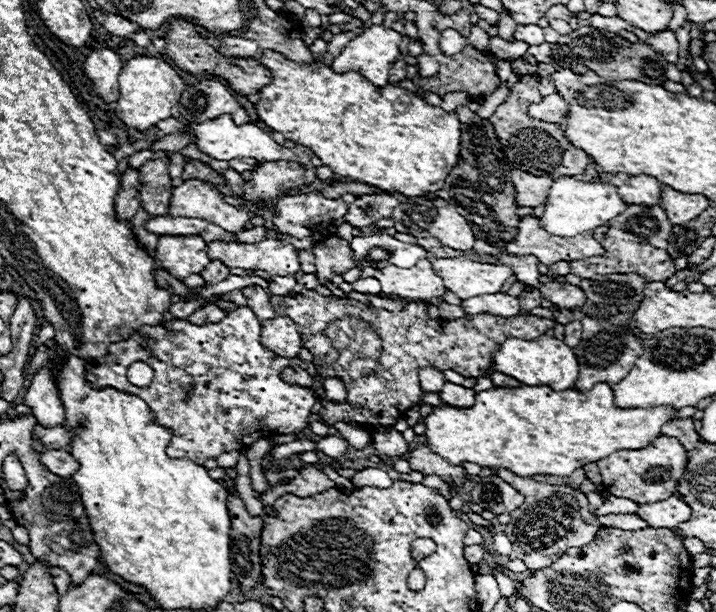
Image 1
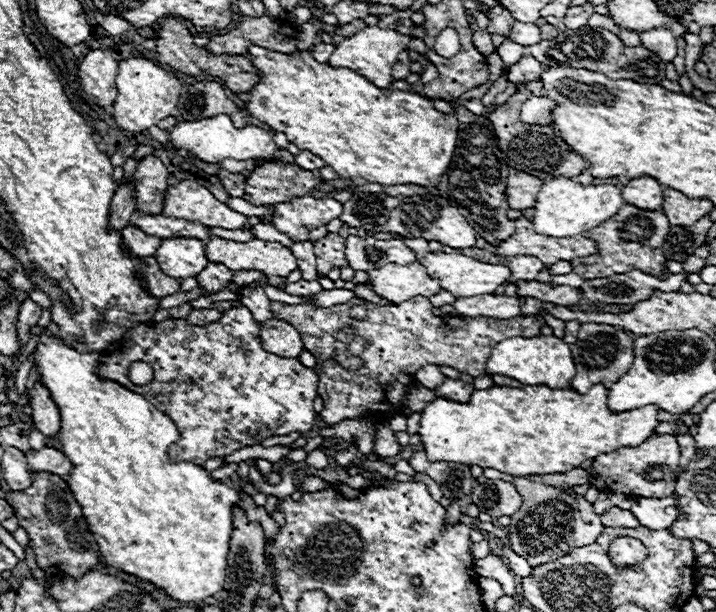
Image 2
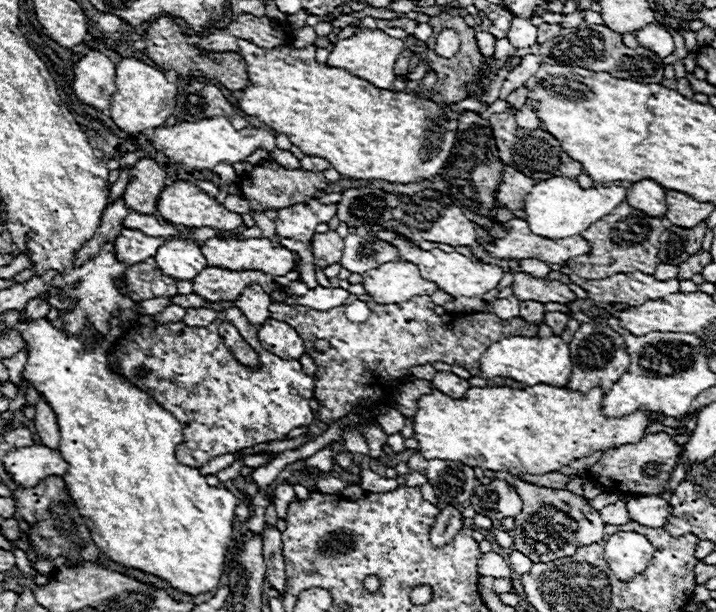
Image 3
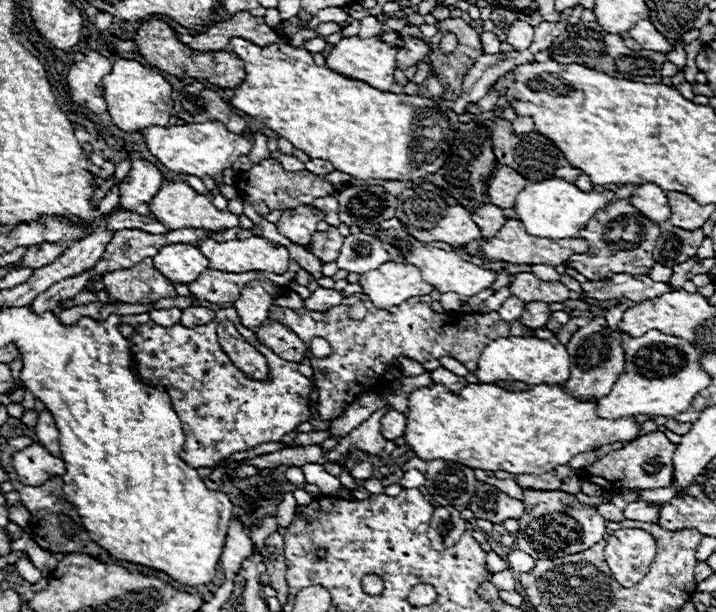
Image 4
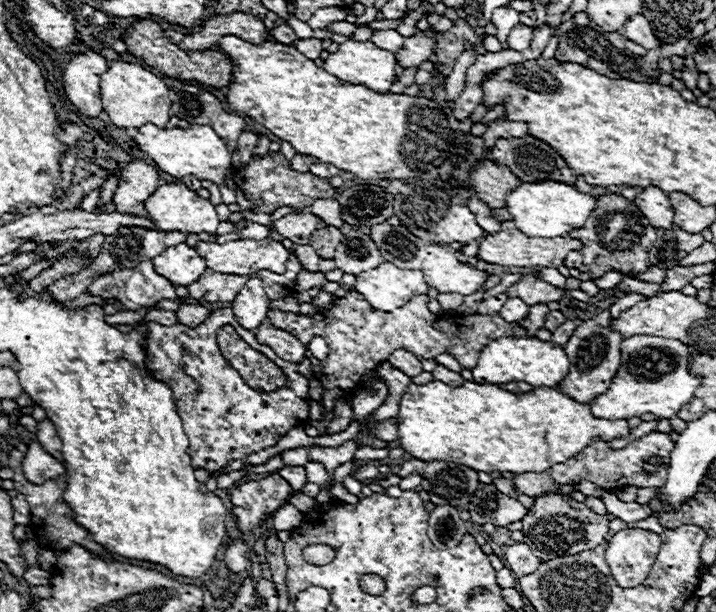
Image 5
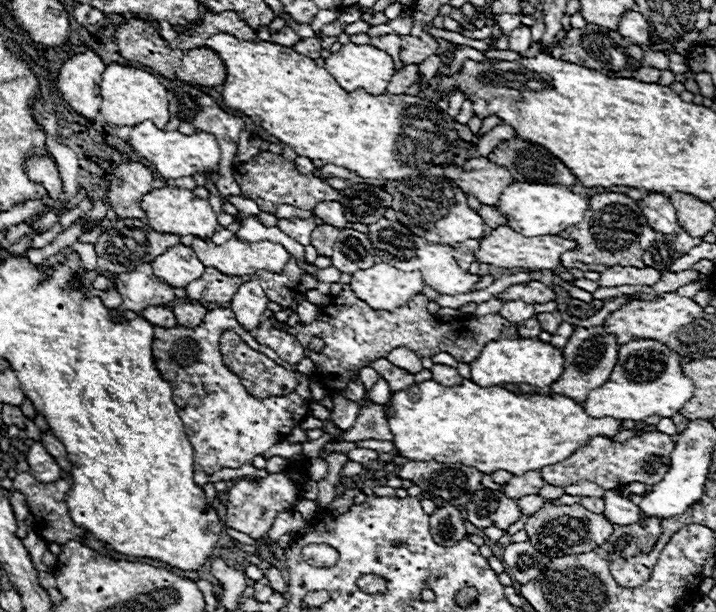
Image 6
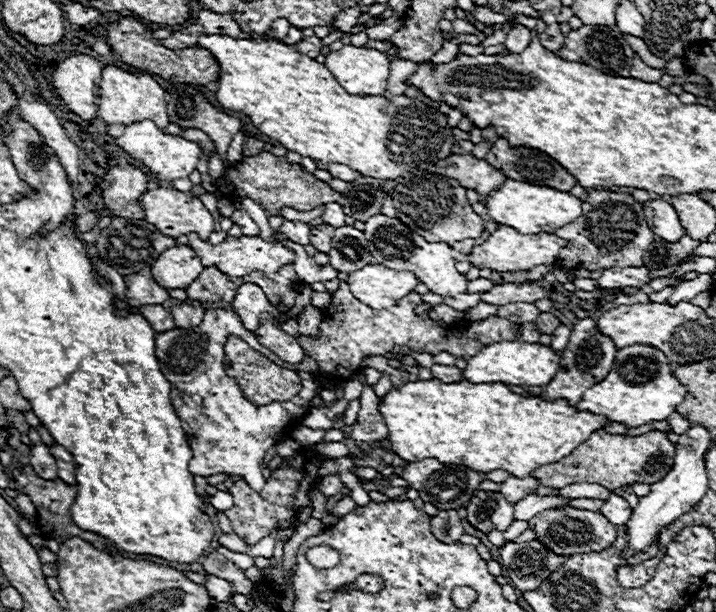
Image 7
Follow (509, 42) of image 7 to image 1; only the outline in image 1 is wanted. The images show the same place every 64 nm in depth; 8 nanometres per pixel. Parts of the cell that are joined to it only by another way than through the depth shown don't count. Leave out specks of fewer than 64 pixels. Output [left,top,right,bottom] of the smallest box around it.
[514,24,544,46]

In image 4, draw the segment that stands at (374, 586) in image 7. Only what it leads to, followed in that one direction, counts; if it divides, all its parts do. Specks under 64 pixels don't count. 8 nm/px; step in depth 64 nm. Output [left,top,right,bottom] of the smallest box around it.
[362,574,384,594]

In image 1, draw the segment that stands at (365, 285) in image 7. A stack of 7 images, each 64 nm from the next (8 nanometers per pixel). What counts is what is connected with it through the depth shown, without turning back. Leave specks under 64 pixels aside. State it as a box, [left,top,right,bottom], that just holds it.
[374,260,446,300]

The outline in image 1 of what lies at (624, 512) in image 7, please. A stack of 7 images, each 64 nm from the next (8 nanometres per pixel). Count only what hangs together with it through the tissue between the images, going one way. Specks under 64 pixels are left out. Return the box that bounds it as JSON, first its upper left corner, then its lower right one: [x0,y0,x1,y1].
[636,496,690,528]

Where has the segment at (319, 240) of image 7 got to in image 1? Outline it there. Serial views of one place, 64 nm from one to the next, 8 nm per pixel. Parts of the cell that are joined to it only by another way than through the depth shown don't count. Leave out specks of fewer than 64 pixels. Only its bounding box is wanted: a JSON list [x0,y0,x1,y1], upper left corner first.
[314,234,356,284]

